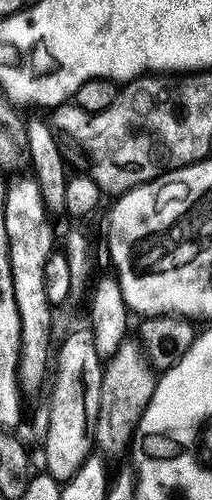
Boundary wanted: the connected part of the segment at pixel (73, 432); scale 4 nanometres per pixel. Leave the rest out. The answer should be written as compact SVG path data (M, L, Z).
M82 325L82 328L80 328L79 331L72 332L71 335L63 341L62 349L59 351L59 353L57 350L56 357L56 367L58 363L58 369L55 371L55 373L53 370L52 373L52 383L54 379L54 389L50 393L50 407L48 406L48 412L46 414L46 426L44 428L44 434L46 434L46 467L44 467L44 471L45 474L50 475L56 480L65 481L67 479L71 479L71 477L74 476L76 469L78 469L80 465L84 463L87 456L92 453L92 450L96 445L94 442L94 426L96 425L96 413L100 413L100 381L102 380L102 368L104 366L104 359L103 356L96 353L96 341L92 337L89 326L86 325Z

